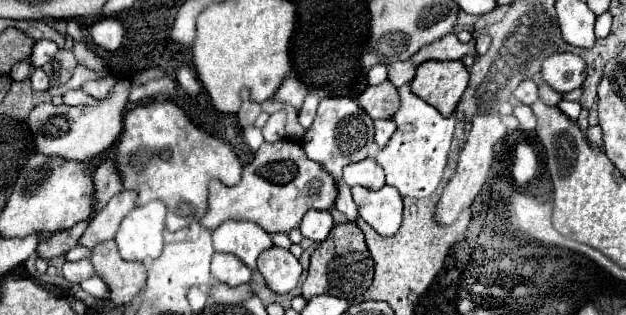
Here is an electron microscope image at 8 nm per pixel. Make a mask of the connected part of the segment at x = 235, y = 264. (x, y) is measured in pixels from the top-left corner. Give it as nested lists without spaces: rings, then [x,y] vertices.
[[[214,254],[212,256],[212,278],[220,284],[240,286],[250,282],[250,268],[246,268],[236,256],[230,254]]]

